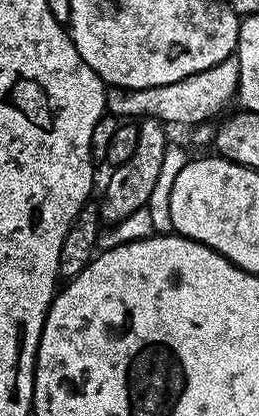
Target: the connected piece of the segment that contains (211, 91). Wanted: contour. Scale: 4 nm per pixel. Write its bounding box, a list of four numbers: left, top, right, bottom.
[107,56,239,128]

